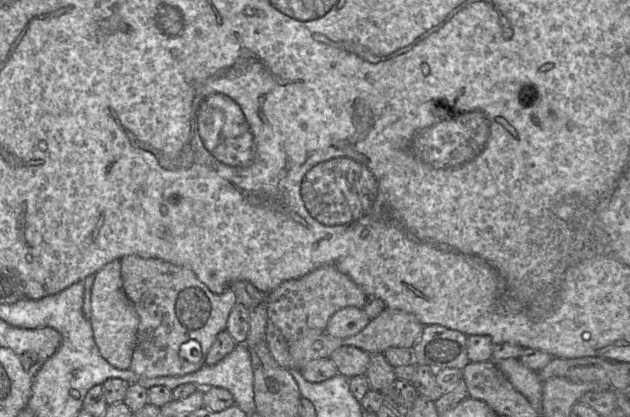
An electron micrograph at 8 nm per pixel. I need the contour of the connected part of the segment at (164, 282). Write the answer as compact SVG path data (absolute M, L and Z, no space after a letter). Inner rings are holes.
M126 255L120 259L120 262L123 291L139 317L136 345L129 369L147 378L179 377L200 369L205 364L205 357L217 334L226 330L229 313L237 303L234 292L231 288L227 288L223 293L215 294L196 277L192 270L157 258ZM186 342L193 342L200 346L201 359L198 362L189 362L180 357L180 346Z

